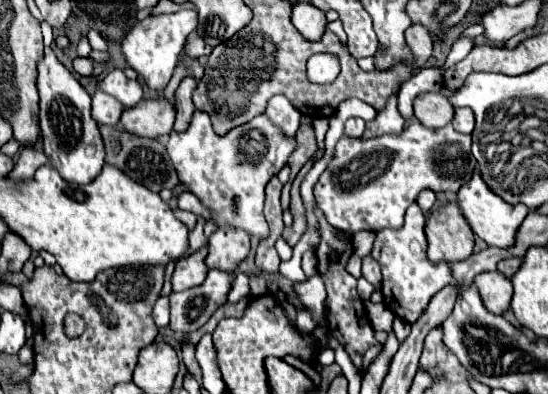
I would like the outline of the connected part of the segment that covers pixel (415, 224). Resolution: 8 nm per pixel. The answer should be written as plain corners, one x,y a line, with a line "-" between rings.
414,202
408,212
402,228
384,228
376,232
372,256
382,266
382,294
384,304
402,320
414,324
426,310
430,298
448,284
456,284
450,264
432,264
426,256
426,236
424,236
426,216
420,206

